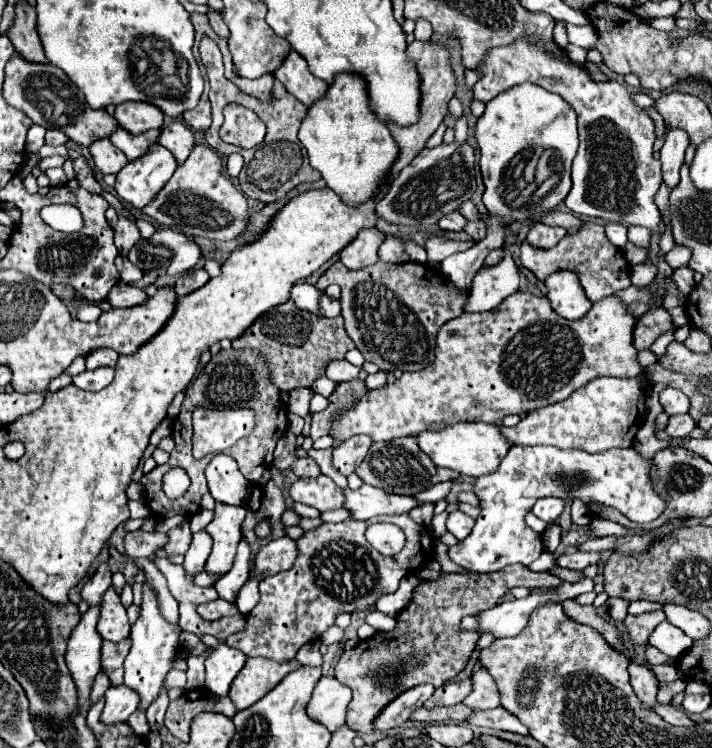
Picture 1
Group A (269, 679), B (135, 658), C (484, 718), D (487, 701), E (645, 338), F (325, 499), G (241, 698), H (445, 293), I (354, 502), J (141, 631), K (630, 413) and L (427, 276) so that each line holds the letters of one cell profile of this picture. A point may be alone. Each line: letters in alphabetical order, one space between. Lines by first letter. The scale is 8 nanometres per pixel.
A G
B J
C
D
E
F
H L
I
K

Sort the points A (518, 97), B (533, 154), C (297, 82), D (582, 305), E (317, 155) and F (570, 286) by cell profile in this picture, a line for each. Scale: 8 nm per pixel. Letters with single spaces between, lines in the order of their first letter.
A B
C
D F
E

